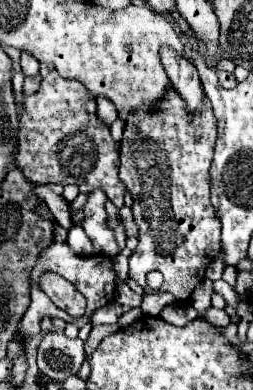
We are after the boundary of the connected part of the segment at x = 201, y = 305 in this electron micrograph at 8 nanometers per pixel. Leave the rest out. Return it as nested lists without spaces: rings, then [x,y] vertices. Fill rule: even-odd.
[[[205,280],[201,286],[195,288],[195,292],[191,296],[191,302],[193,302],[193,308],[197,310],[197,318],[205,316],[205,310],[211,306],[211,296],[213,296],[211,280]]]

